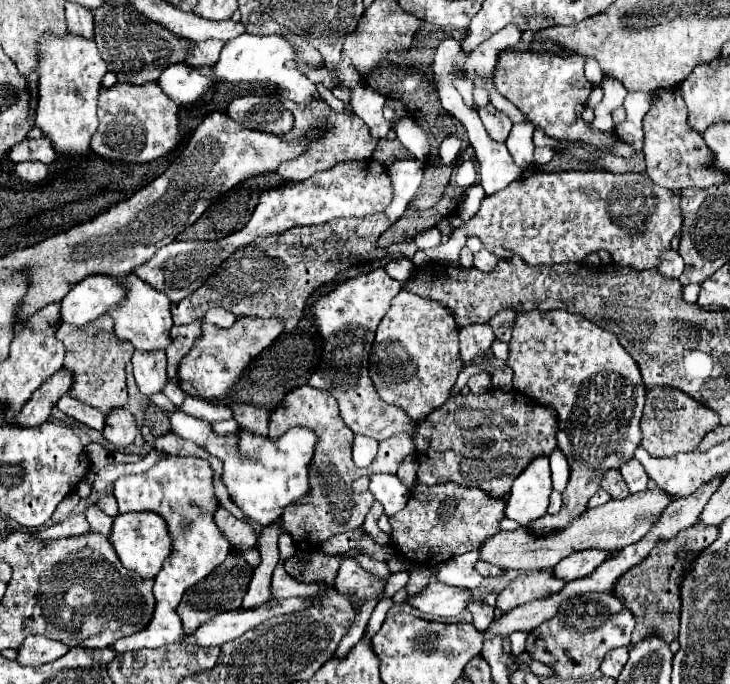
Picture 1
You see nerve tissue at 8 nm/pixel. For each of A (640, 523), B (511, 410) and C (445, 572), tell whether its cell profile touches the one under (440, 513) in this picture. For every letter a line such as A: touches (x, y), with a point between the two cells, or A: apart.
A: touches (487, 538)
B: touches (463, 485)
C: touches (457, 555)

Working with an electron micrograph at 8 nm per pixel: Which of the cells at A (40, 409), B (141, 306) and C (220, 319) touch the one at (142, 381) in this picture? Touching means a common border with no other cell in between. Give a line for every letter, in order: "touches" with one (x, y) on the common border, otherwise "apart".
A: apart
B: touches (150, 350)
C: apart

